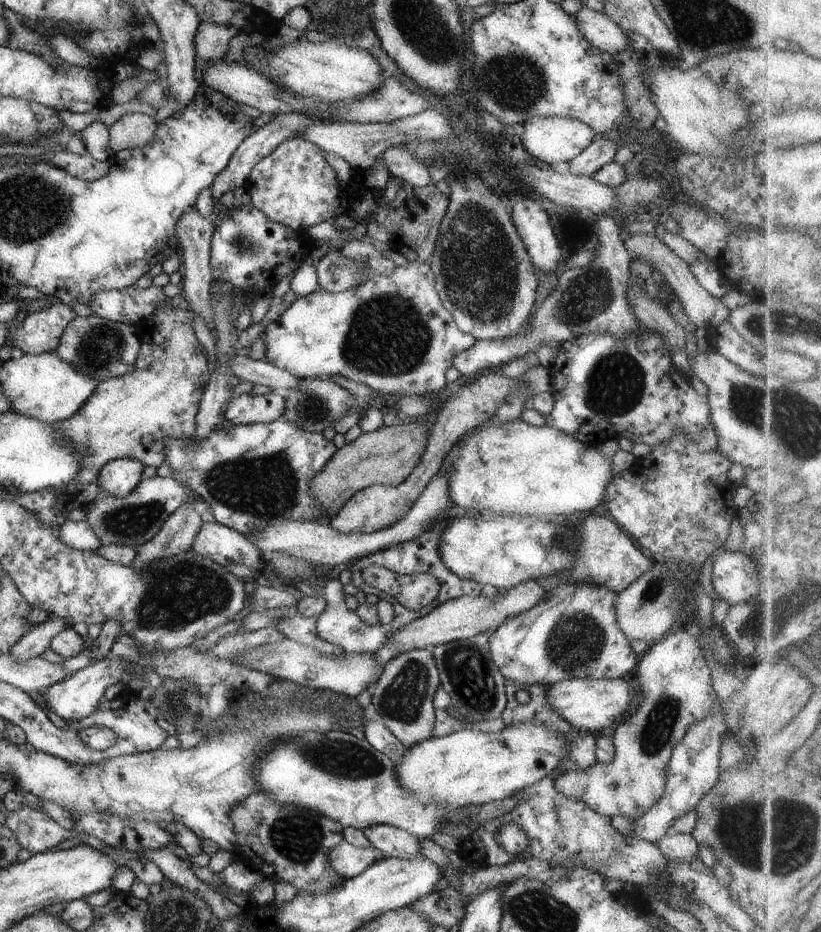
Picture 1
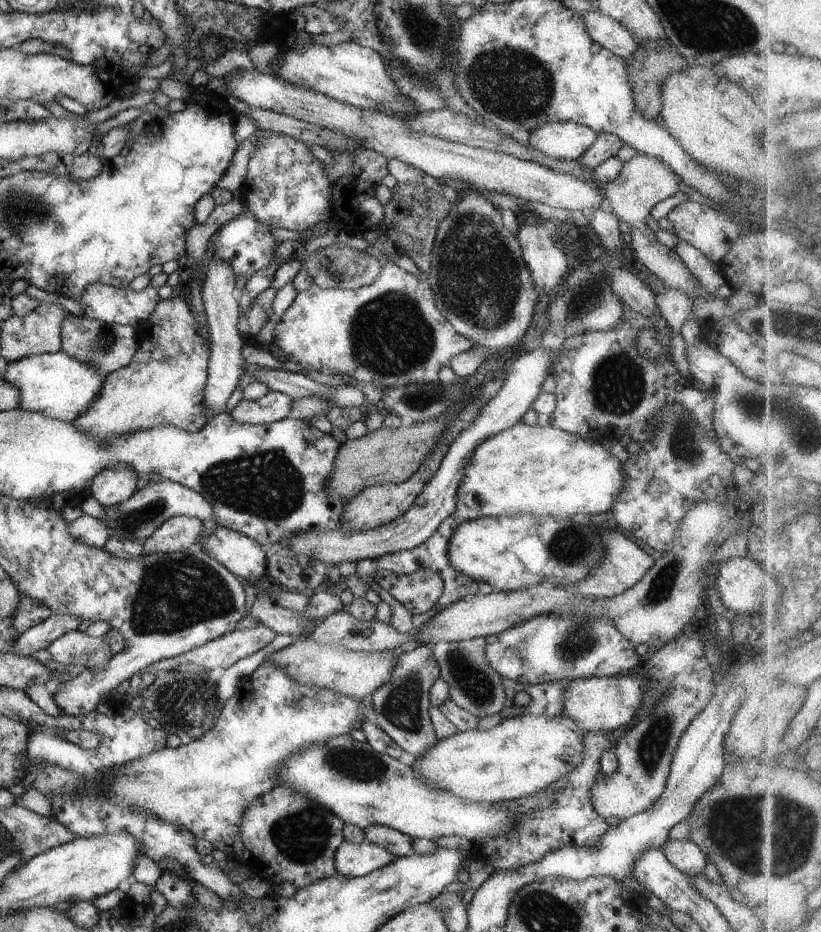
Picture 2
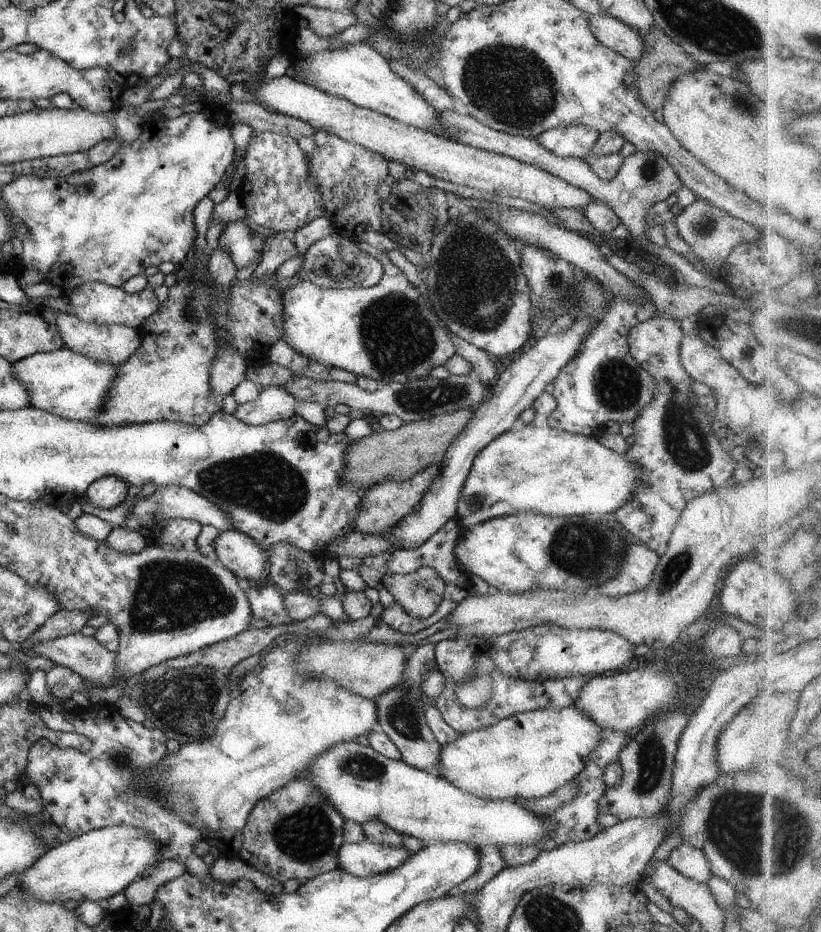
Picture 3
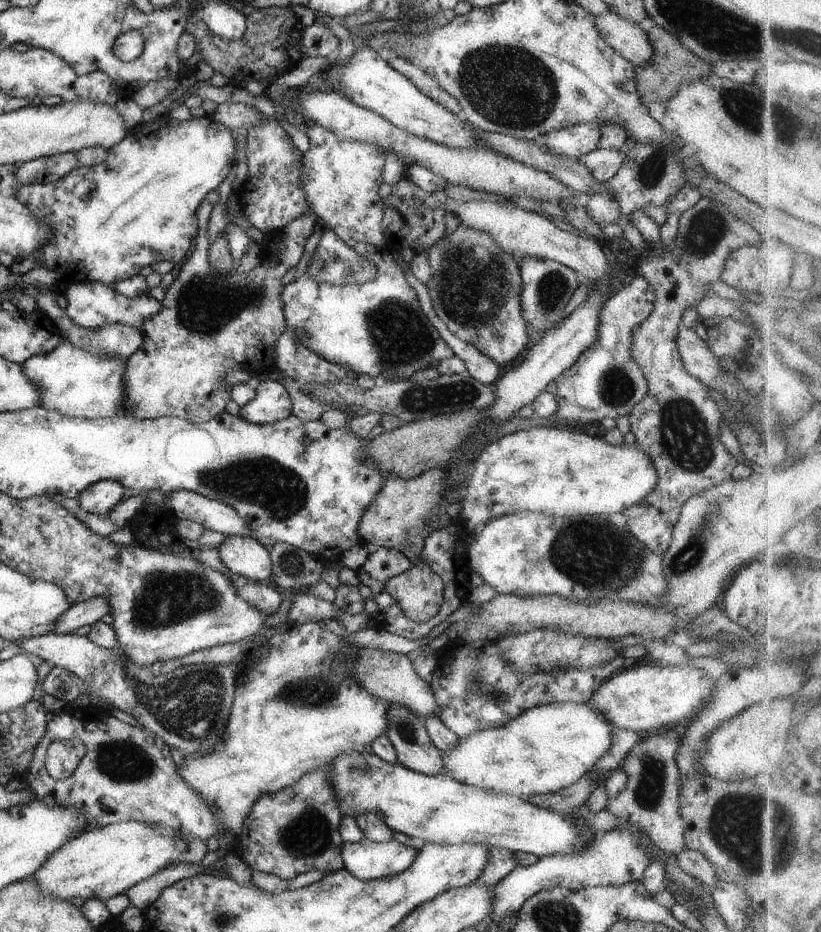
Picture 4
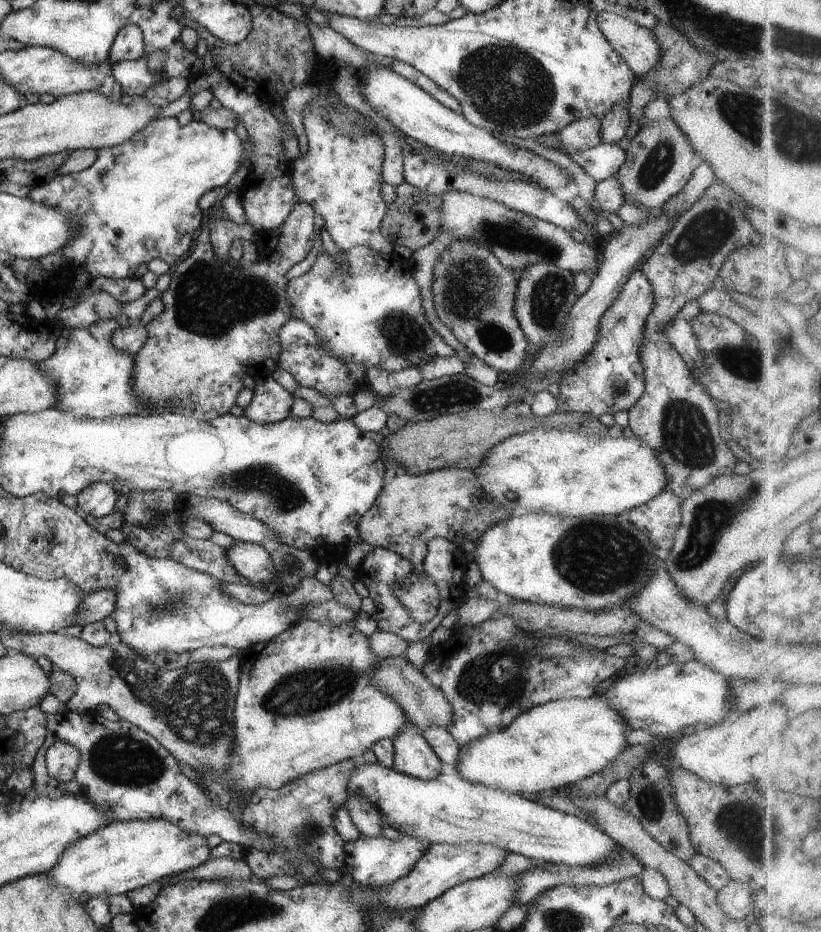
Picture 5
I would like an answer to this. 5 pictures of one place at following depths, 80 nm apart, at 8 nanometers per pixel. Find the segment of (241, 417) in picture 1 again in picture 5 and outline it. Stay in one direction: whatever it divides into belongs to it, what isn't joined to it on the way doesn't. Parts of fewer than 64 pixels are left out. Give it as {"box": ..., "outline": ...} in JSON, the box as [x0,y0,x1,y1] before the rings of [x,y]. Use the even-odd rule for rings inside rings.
{"box":[243,377,293,424],"outline":[[[260,377],[255,381],[252,400],[243,415],[260,424],[280,422],[291,415],[293,400],[293,395],[272,377]]]}

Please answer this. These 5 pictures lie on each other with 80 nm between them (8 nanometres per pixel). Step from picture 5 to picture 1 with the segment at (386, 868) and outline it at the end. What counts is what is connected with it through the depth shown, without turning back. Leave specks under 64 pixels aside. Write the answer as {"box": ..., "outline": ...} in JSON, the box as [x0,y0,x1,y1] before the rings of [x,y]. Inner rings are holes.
{"box":[328,841,384,879],"outline":[[[345,841],[336,844],[328,852],[328,862],[343,879],[355,878],[368,866],[372,866],[376,860],[380,862],[383,858],[384,854],[372,846],[361,848]]]}

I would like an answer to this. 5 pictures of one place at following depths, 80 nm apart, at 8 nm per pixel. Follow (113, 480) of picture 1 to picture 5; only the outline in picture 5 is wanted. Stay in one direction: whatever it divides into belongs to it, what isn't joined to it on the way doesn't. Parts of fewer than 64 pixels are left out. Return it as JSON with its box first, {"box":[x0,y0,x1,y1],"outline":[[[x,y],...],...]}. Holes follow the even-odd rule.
{"box":[77,483,120,517],"outline":[[[114,483],[89,484],[82,492],[77,494],[77,506],[88,515],[103,517],[114,510],[119,495],[120,492]]]}

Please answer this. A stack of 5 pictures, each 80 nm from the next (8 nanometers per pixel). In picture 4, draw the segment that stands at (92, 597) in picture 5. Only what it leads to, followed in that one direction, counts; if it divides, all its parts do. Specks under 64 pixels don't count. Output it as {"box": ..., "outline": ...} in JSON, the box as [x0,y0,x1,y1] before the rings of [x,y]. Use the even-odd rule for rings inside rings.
{"box":[52,596,109,634],"outline":[[[100,596],[98,598],[91,598],[90,600],[72,605],[65,613],[62,613],[56,621],[52,632],[58,634],[72,634],[74,630],[84,626],[85,624],[91,625],[96,621],[100,621],[100,618],[109,613],[109,606],[107,600]]]}

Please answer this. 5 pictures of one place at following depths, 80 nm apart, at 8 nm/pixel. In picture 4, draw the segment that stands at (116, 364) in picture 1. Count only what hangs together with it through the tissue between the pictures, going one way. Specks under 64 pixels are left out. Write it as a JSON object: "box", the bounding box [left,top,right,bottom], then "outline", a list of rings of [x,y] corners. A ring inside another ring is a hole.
{"box":[36,294,144,361],"outline":[[[40,294],[36,298],[37,306],[44,312],[53,322],[55,328],[61,334],[63,339],[71,342],[75,347],[88,351],[93,355],[104,355],[108,357],[120,357],[125,361],[127,358],[134,354],[138,349],[142,348],[144,336],[141,329],[130,325],[123,325],[118,323],[105,324],[97,329],[89,329],[85,326],[79,325],[73,321],[66,313],[58,307],[56,302],[57,296],[54,294]]]}

